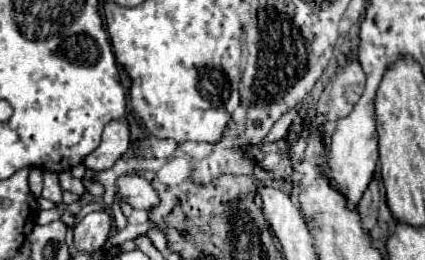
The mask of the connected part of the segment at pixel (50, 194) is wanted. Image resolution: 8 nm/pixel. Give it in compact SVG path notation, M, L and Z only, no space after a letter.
M45 172L45 184L43 184L43 198L61 204L61 186L59 186L59 178L55 172Z

